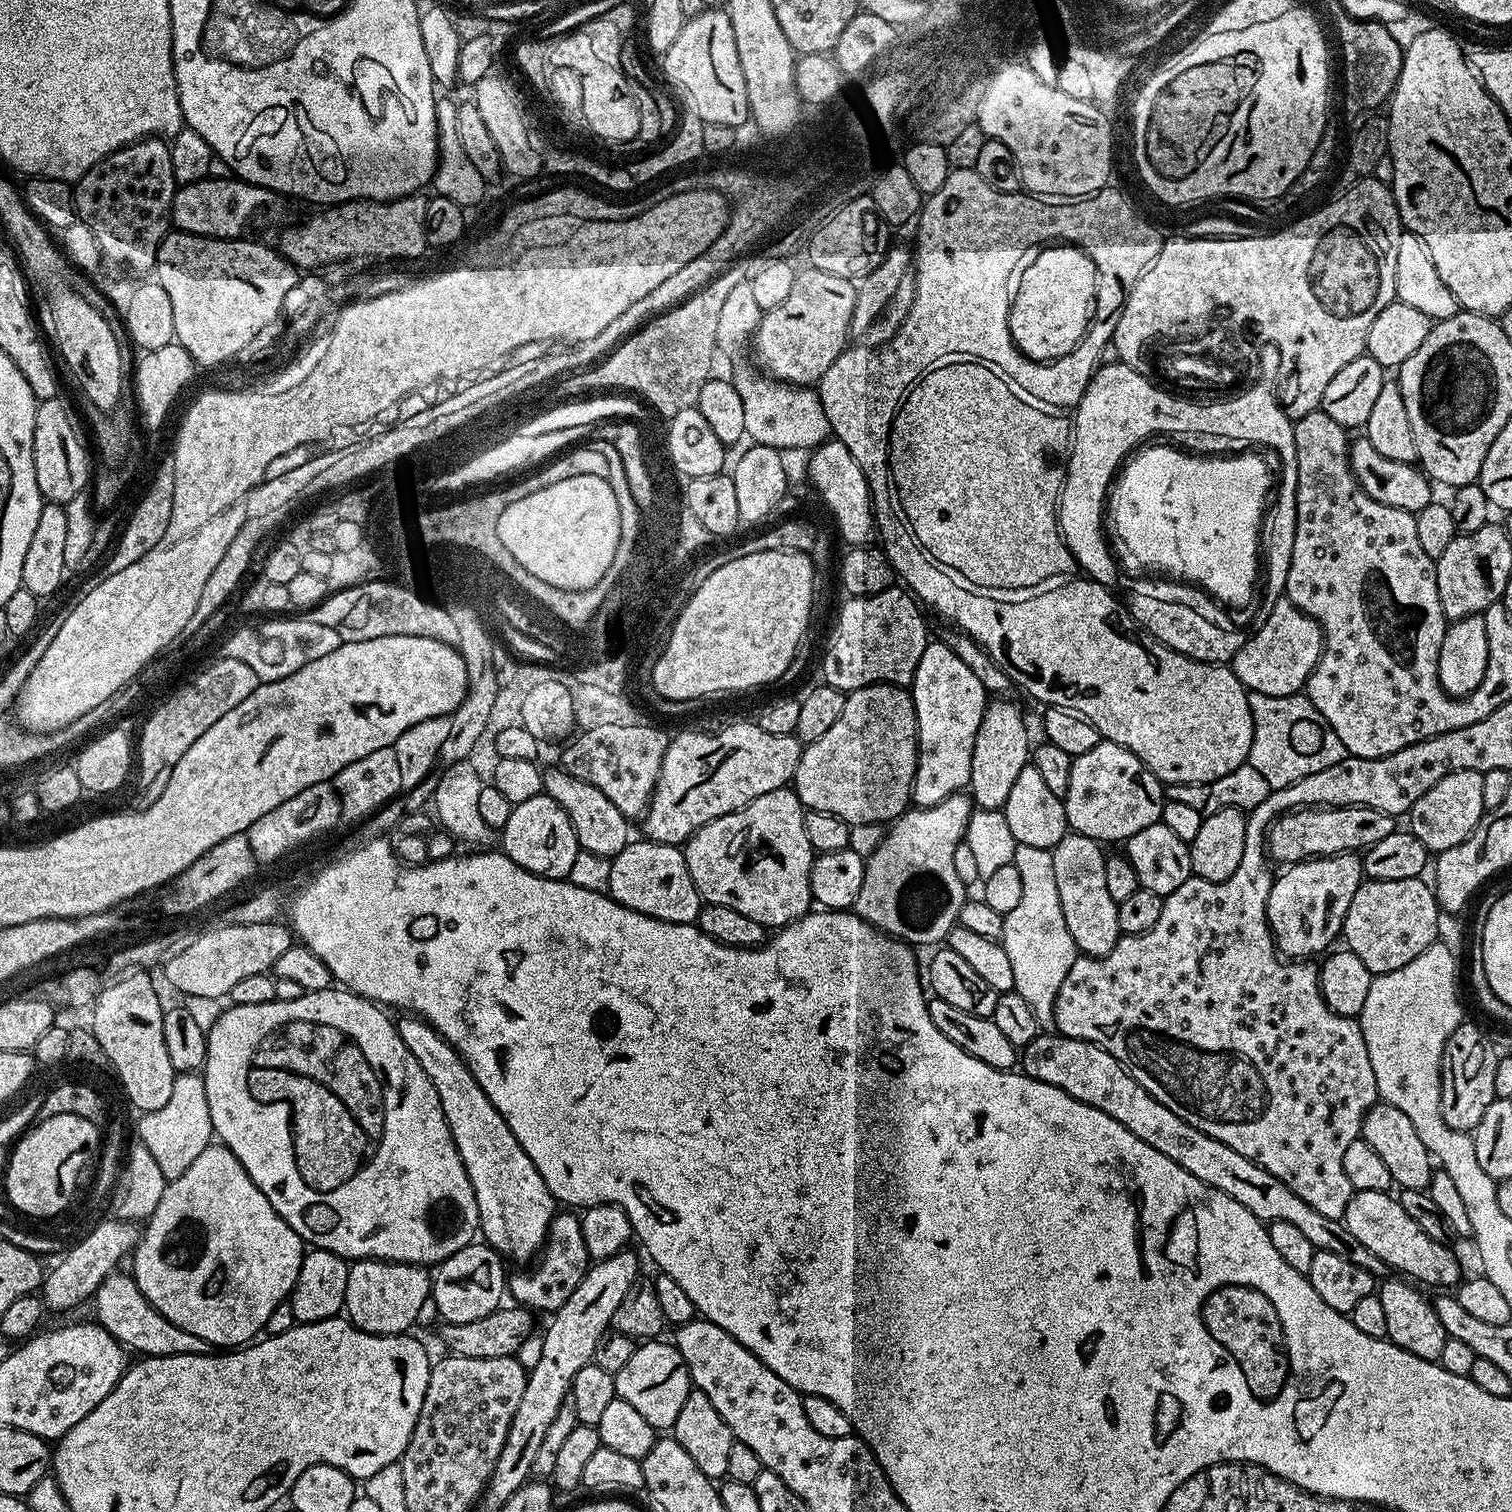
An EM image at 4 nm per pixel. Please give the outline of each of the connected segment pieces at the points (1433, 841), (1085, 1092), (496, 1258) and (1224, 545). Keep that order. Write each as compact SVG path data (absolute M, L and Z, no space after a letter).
M1458 770L1454 774L1446 774L1442 782L1434 782L1418 802L1414 802L1410 813L1410 831L1416 835L1418 842L1426 846L1429 853L1439 854L1458 846L1458 842L1466 842L1470 834L1478 826L1486 811L1482 802L1482 778L1484 773L1474 770Z
M1038 1034L1019 1053L1018 1064L1025 1076L1046 1082L1050 1086L1058 1086L1058 1090L1078 1098L1078 1102L1086 1102L1102 1110L1102 1114L1110 1114L1110 1118L1114 1118L1114 1122L1122 1122L1122 1126L1126 1126L1134 1138L1142 1138L1146 1146L1154 1146L1158 1154L1166 1154L1170 1162L1178 1162L1178 1166L1194 1174L1198 1182L1234 1198L1234 1202L1246 1206L1246 1210L1250 1210L1250 1214L1258 1219L1265 1222L1294 1222L1294 1226L1306 1238L1310 1238L1312 1245L1319 1251L1338 1254L1346 1258L1346 1262L1362 1266L1362 1270L1374 1277L1384 1278L1389 1275L1388 1265L1382 1262L1382 1258L1378 1258L1378 1254L1366 1250L1366 1246L1362 1246L1362 1242L1350 1234L1343 1220L1318 1214L1318 1210L1314 1210L1314 1206L1306 1206L1306 1202L1302 1202L1302 1198L1298 1198L1290 1186L1278 1182L1270 1170L1250 1162L1250 1158L1242 1158L1238 1150L1230 1150L1230 1146L1218 1142L1218 1138L1210 1138L1210 1134L1178 1118L1174 1110L1162 1106L1154 1094L1138 1086L1138 1082L1123 1064L1119 1064L1097 1044L1059 1034Z
M473 1242L462 1246L450 1258L435 1265L432 1276L431 1303L436 1303L436 1312L445 1324L458 1322L478 1322L478 1318L486 1318L486 1314L495 1312L501 1307L506 1296L505 1261L499 1252L486 1242Z
M1164 444L1143 448L1119 469L1114 480L1114 491L1110 496L1110 532L1114 540L1116 535L1117 542L1138 563L1148 568L1161 568L1184 580L1193 580L1232 608L1250 603L1256 572L1258 576L1260 525L1270 500L1268 487L1272 484L1272 476L1263 458L1191 456L1188 452L1179 452Z

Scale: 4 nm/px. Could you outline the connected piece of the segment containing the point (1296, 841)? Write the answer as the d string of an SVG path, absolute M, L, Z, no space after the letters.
M1350 804L1342 808L1305 806L1285 812L1273 820L1268 830L1266 847L1269 857L1277 865L1291 866L1314 856L1333 856L1339 852L1359 853L1374 846L1374 842L1382 842L1382 838L1388 837L1397 828L1397 817L1361 804Z

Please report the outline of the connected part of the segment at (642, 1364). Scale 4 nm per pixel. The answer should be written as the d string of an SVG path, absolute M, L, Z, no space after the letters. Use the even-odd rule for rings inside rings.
M657 1338L641 1343L634 1354L630 1354L630 1362L626 1362L626 1366L622 1366L622 1370L614 1375L617 1397L630 1402L630 1406L634 1406L634 1410L638 1410L638 1414L642 1414L642 1418L646 1418L652 1428L668 1430L678 1418L678 1410L682 1410L682 1402L686 1402L694 1385L675 1343L663 1344L662 1341Z

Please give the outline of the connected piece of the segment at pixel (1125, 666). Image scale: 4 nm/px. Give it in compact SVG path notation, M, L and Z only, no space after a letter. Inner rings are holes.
M894 553L888 557L888 560L893 566L895 575L899 579L900 576L904 579L903 583L906 585L907 591L911 592L913 597L921 605L931 609L940 620L952 623L952 626L963 632L965 636L977 640L988 651L994 663L1009 676L1017 689L1025 688L1034 699L1041 700L1044 706L1071 709L1073 712L1079 714L1100 732L1103 739L1114 742L1123 748L1129 748L1165 785L1212 784L1216 779L1230 774L1231 771L1243 766L1247 761L1250 754L1250 746L1252 745L1252 735L1254 734L1252 711L1250 710L1250 702L1248 701L1249 691L1244 687L1244 683L1233 674L1231 667L1223 664L1203 664L1194 658L1186 658L1182 654L1170 650L1165 644L1158 642L1148 632L1141 630L1138 622L1134 622L1134 618L1128 612L1127 607L1121 601L1119 604L1108 593L1111 591L1105 585L1099 584L1097 580L1072 578L1061 585L1060 588L1051 588L1048 596L1042 597L1038 602L1006 604L1004 610L998 608L994 614L986 614L986 616L978 618L978 616L966 616L962 610L946 610L940 602L932 600L932 596L926 596L924 592L920 592L916 588L916 576L918 570L922 570L922 568L916 566L916 556L899 556L899 554Z

